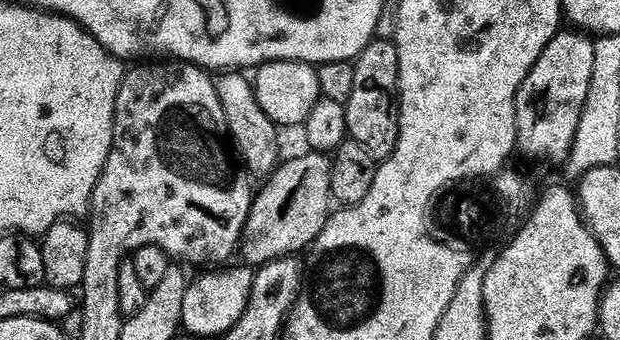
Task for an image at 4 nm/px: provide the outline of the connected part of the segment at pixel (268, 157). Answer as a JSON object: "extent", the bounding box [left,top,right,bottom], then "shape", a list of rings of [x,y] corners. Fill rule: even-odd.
{"extent":[215,72,279,180],"shape":[[[226,72],[215,81],[216,96],[224,104],[224,116],[234,141],[234,149],[242,163],[255,179],[262,180],[274,173],[279,165],[278,133],[279,127],[260,108],[254,91],[254,83],[242,72]]]}

